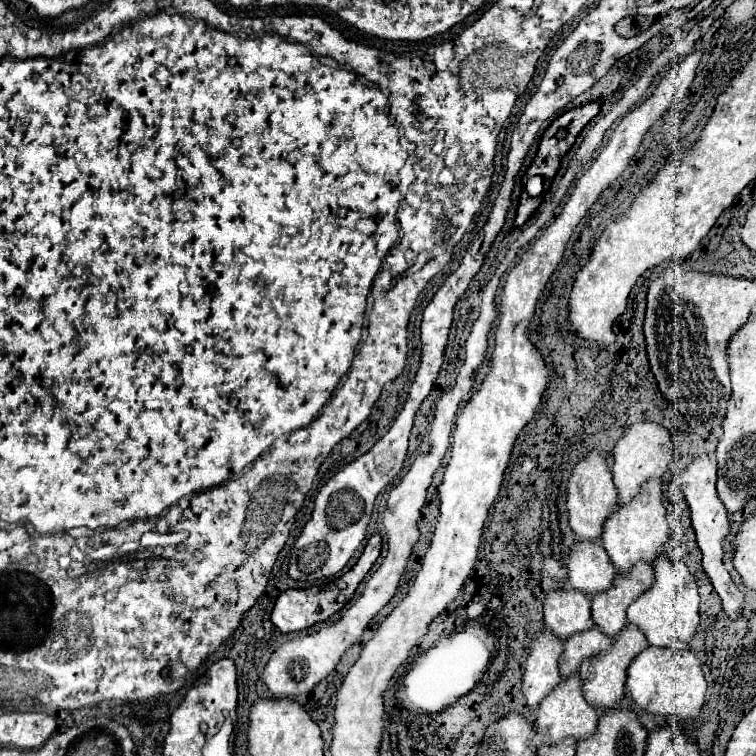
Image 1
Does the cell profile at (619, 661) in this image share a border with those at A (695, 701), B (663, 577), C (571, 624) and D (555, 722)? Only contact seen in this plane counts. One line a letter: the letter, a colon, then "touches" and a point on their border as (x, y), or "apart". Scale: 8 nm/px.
A: touches (630, 664)
B: touches (640, 631)
C: apart
D: touches (584, 696)

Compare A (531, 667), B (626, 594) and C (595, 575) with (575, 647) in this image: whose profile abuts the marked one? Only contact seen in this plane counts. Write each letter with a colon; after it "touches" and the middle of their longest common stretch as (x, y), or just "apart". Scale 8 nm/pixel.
A: touches (558, 661)
B: touches (604, 633)
C: apart

